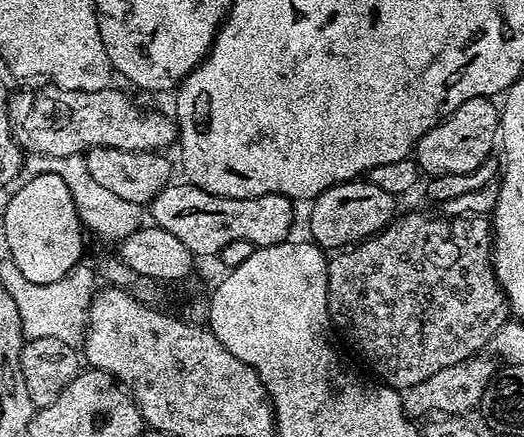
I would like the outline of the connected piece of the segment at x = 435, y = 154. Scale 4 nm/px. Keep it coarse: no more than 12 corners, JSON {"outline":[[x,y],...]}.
{"outline":[[467,99],[419,139],[429,177],[475,171],[499,141],[499,109]]}

